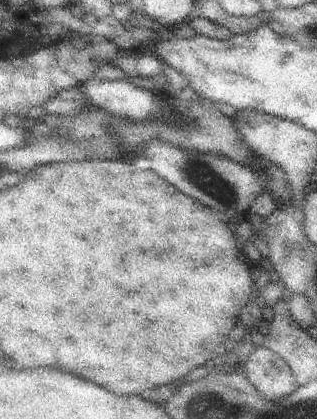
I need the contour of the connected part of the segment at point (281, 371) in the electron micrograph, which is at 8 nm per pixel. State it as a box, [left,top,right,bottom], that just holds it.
[237,347,300,402]

